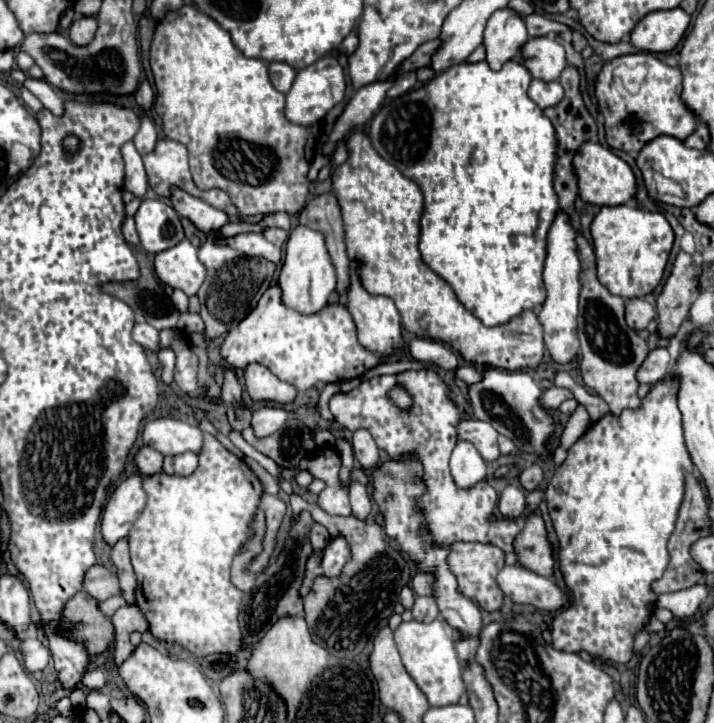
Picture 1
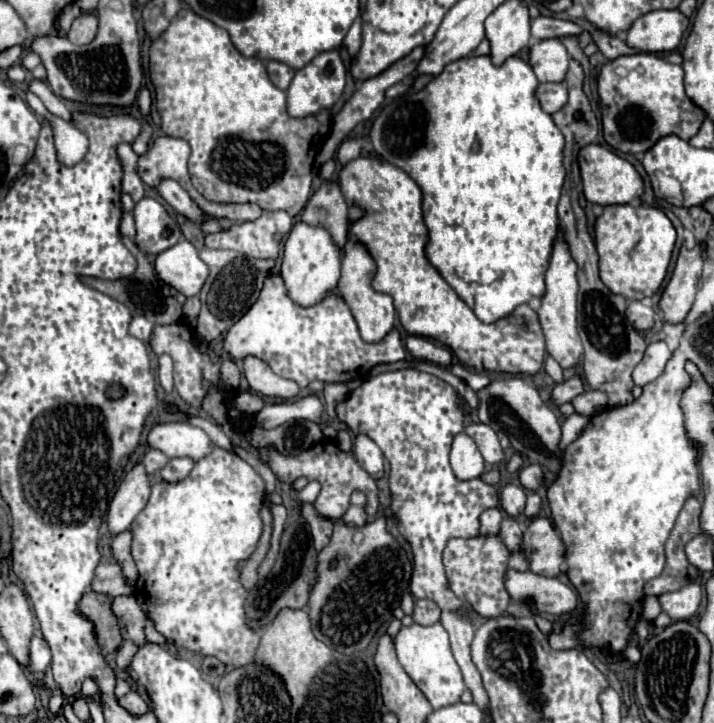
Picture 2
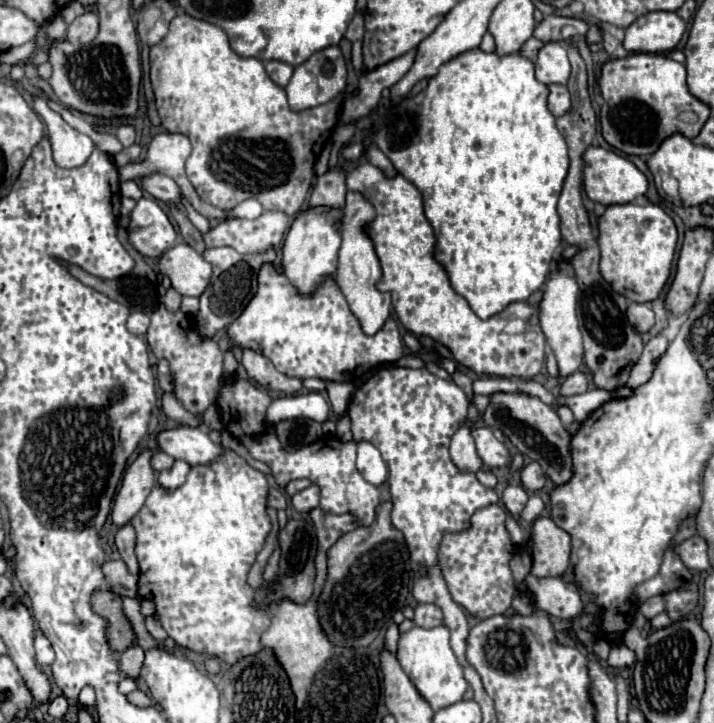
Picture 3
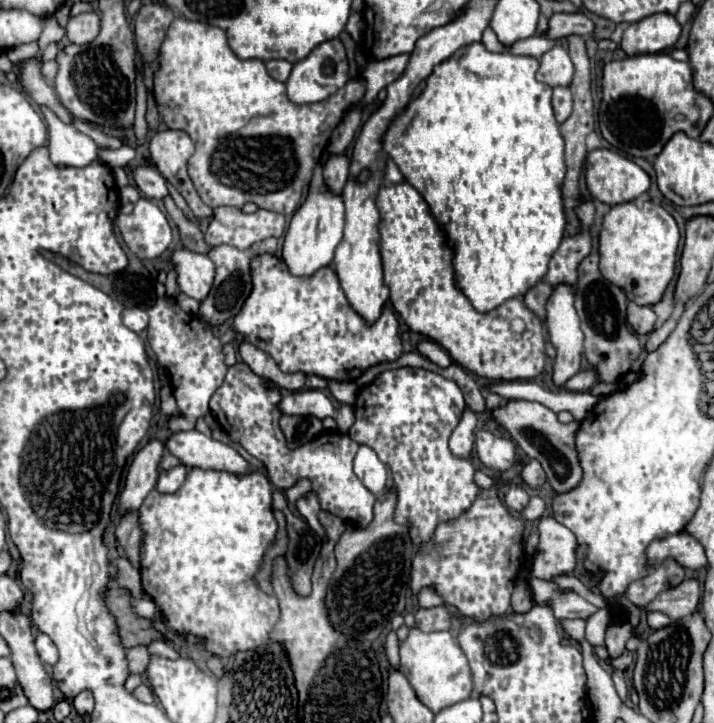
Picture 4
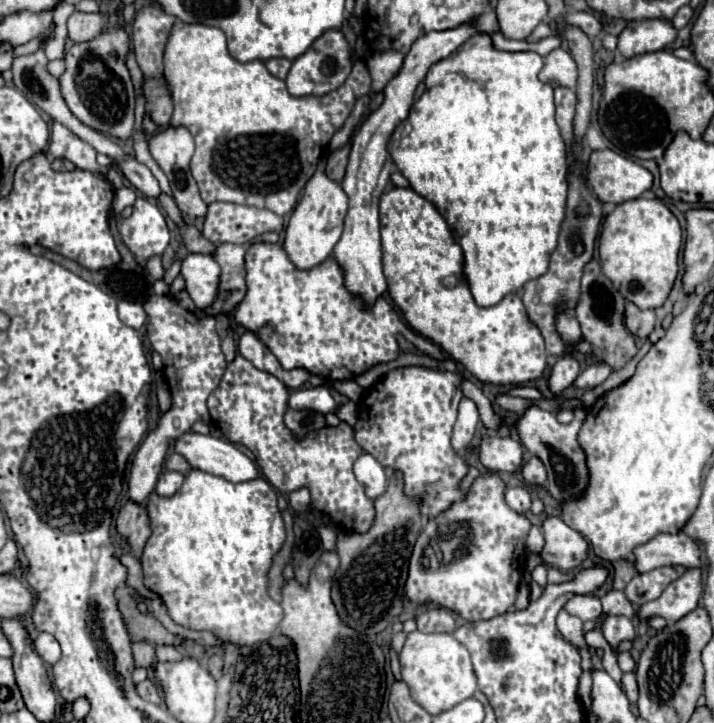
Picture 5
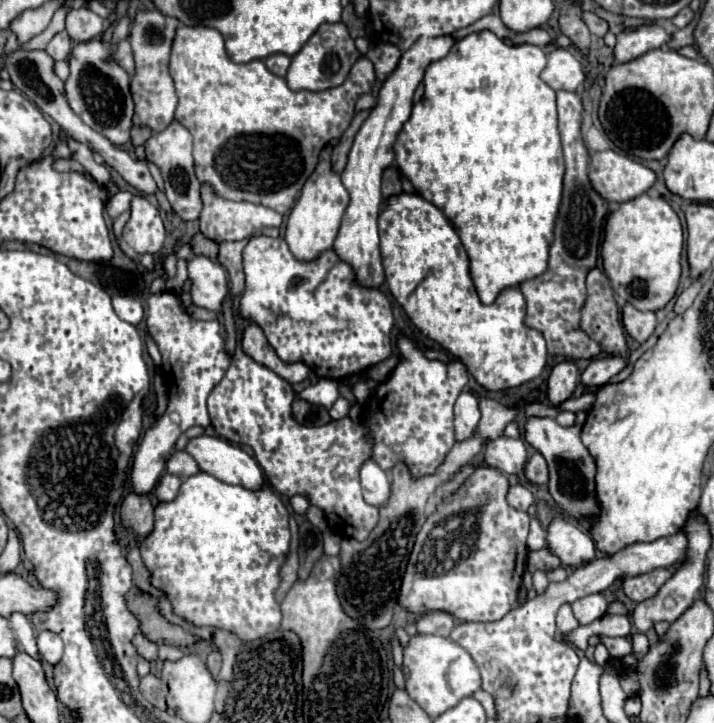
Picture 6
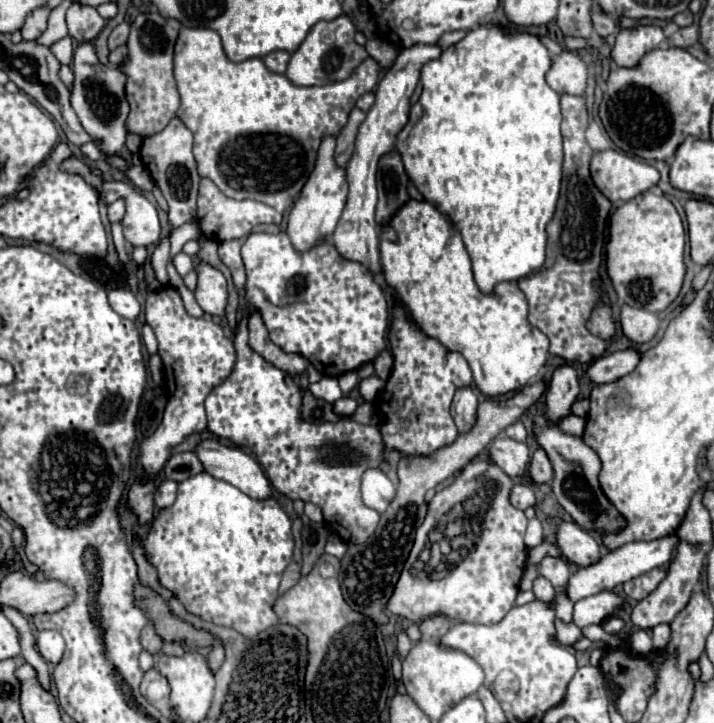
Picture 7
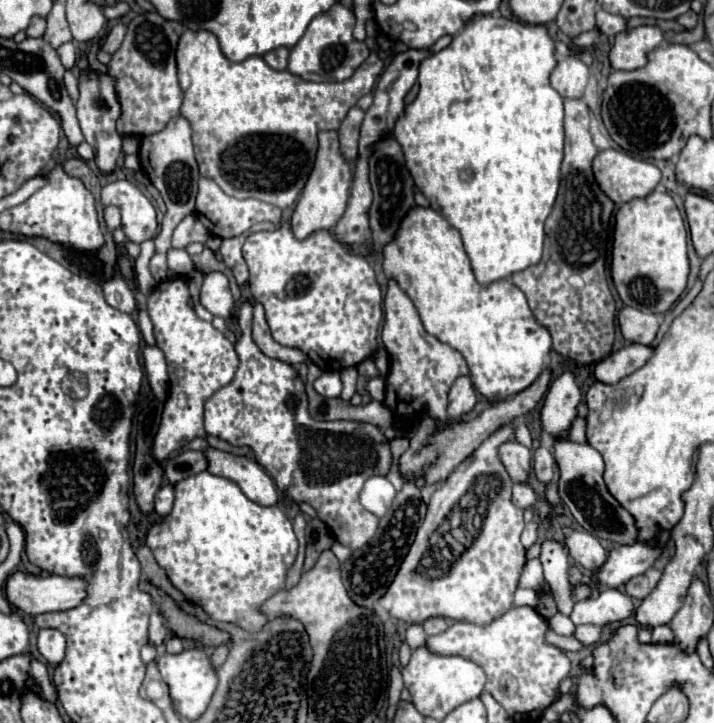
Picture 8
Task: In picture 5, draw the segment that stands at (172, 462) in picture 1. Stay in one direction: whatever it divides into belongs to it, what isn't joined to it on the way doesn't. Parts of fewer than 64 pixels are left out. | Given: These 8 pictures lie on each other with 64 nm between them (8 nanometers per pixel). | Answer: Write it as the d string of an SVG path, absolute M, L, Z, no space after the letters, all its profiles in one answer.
M162 472L156 484L156 494L158 496L172 496L184 482L184 476L180 472Z

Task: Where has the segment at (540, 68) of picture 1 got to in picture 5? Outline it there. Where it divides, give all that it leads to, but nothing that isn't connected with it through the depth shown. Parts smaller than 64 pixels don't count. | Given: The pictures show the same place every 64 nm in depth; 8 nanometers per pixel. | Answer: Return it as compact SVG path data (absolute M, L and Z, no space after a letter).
M564 48L552 50L544 58L544 68L540 72L540 80L550 84L552 88L564 86L564 88L576 88L578 80L578 70L572 54Z

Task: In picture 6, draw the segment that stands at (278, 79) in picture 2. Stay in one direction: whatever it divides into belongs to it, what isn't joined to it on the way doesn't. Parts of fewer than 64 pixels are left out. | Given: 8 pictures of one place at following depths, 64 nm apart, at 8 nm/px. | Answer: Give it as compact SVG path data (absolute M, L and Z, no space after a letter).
M272 54L264 62L266 62L268 70L274 72L274 74L278 74L278 76L286 76L286 70L290 66L290 58L286 54Z

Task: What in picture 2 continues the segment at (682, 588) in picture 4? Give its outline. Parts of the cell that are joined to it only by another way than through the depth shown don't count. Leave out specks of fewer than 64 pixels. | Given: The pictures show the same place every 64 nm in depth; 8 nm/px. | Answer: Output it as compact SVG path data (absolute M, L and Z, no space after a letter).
M646 596L644 598L644 604L642 604L642 616L646 616L648 622L652 622L658 614L660 614L660 602L656 596Z

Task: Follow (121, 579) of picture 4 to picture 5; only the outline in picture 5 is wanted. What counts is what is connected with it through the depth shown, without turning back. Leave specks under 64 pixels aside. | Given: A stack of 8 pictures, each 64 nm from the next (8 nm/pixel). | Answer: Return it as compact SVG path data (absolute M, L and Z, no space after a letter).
M126 554L126 556L122 556L120 560L122 560L122 564L128 568L128 584L130 584L138 594L142 594L142 596L148 598L148 600L158 598L158 594L150 592L150 590L144 586L144 582L142 582L142 566L140 566L140 560L134 558L132 554Z

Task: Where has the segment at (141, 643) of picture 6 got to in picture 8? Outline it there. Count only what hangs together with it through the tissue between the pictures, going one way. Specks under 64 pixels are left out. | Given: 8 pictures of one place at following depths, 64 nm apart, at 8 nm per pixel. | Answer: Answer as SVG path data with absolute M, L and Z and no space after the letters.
M155 611L150 617L150 636L148 636L148 640L154 642L156 646L160 646L166 638L168 638L168 628L164 624L164 616Z

